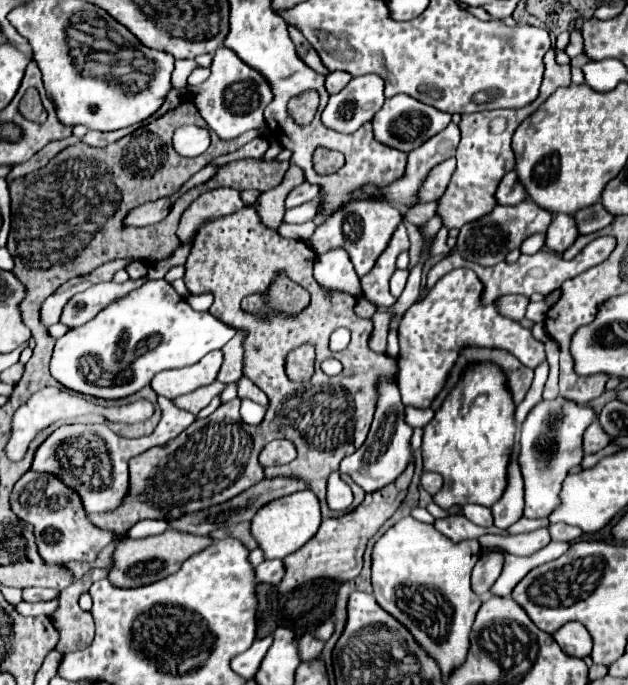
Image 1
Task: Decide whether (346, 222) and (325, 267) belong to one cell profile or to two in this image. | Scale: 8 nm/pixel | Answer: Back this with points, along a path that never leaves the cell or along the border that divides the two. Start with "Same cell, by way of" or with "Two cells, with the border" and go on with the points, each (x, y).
Two cells, with the border (320, 255), (325, 254), (328, 250), (334, 249), (335, 247), (344, 247), (348, 251), (348, 254), (350, 255), (356, 274), (361, 279)

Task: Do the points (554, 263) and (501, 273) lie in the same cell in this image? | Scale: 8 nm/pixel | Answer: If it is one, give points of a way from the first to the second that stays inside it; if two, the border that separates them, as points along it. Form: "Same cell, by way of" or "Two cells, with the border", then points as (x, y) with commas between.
Same cell, by way of (527, 265)

